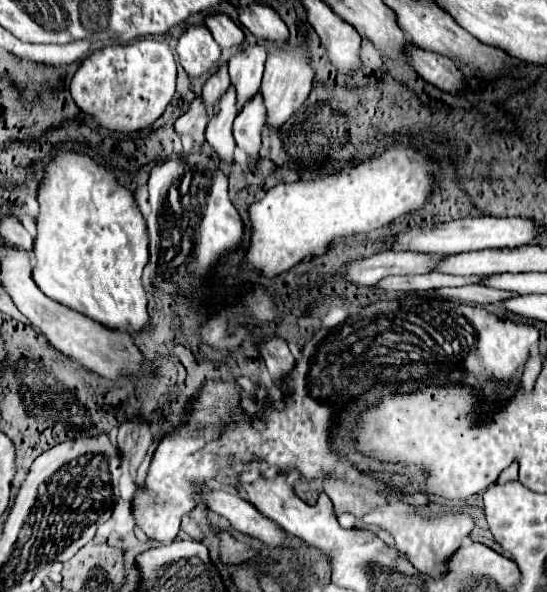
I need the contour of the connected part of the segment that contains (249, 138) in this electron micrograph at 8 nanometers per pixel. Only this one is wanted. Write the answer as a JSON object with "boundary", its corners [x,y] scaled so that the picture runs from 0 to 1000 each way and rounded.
{"boundary":[[[470,155],[466,166],[448,172],[444,186],[437,189],[437,196],[426,209],[430,240],[455,264],[452,284],[466,280],[466,274],[470,274],[470,257],[477,250],[477,220],[484,213],[484,199],[488,199],[488,182],[481,176],[477,155]]]}

